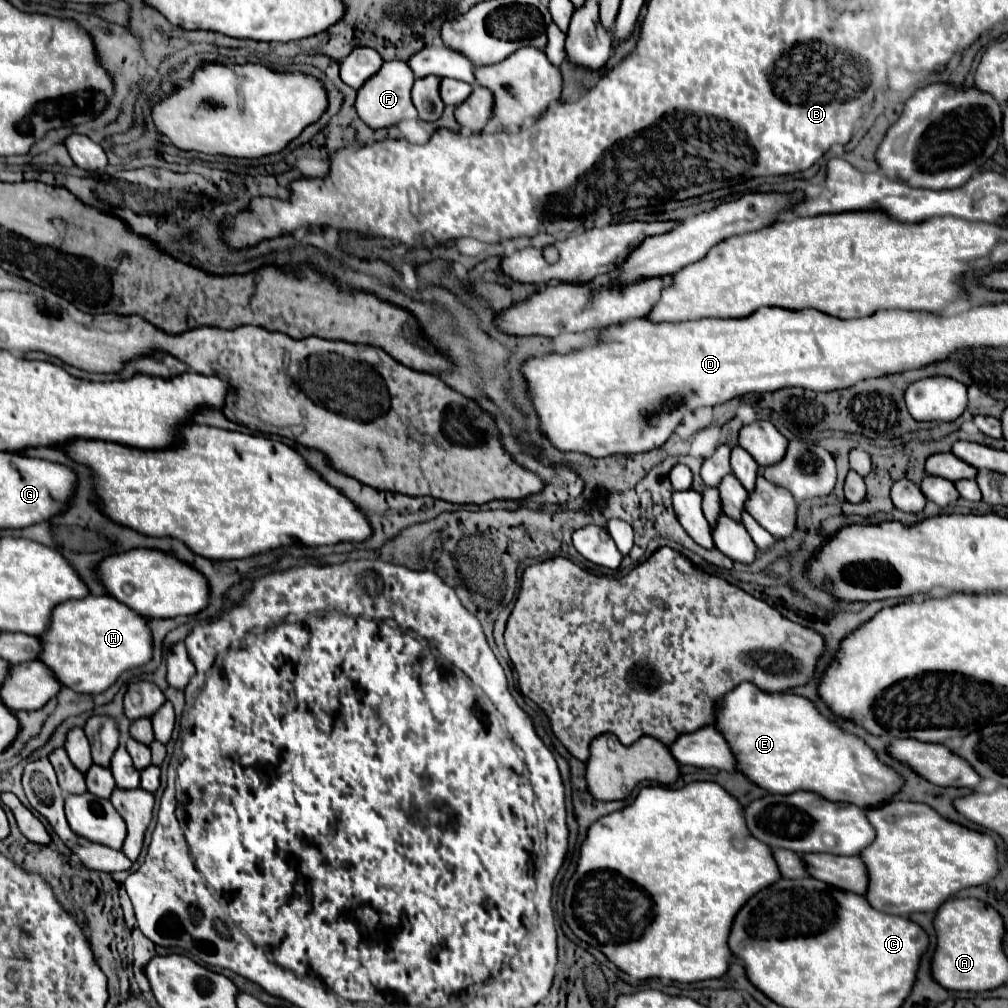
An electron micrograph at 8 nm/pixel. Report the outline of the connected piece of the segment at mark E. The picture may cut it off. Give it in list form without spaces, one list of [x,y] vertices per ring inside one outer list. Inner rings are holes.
[[[740,683],[730,695],[720,701],[716,727],[728,737],[728,743],[738,753],[740,771],[756,785],[770,793],[788,795],[800,789],[816,789],[832,801],[848,801],[864,809],[884,805],[904,787],[904,779],[890,765],[884,765],[876,751],[858,735],[840,729],[834,721],[824,717],[814,701],[794,693],[768,693],[754,683]]]

